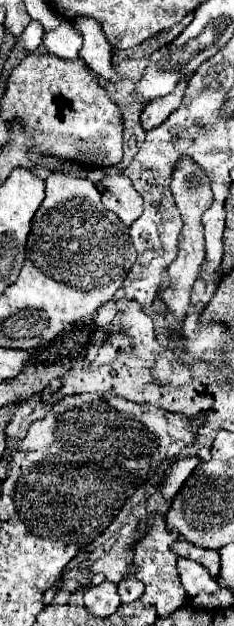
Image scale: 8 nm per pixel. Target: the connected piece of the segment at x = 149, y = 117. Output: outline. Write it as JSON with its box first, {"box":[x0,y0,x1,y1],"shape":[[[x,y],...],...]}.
{"box":[141,80,187,130],"shape":[[[181,80],[181,82],[177,84],[177,88],[175,88],[169,96],[149,102],[149,104],[143,108],[143,112],[141,112],[141,126],[143,126],[143,130],[153,130],[153,128],[157,128],[161,122],[165,122],[167,116],[181,104],[181,98],[183,98],[185,88],[187,88],[187,80]]]}

